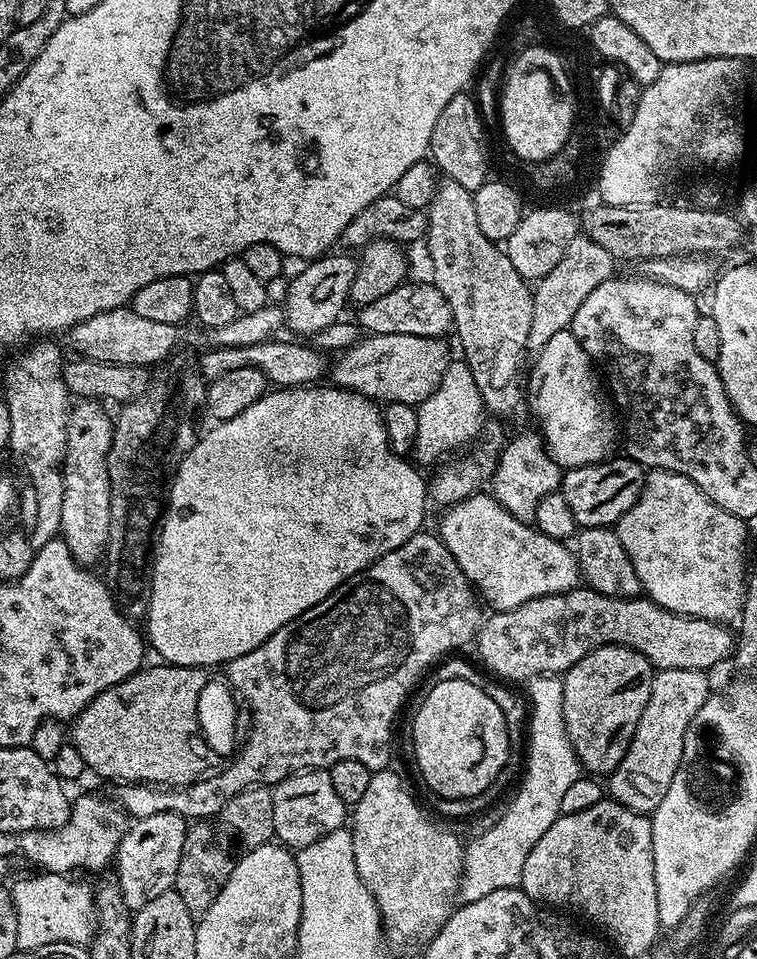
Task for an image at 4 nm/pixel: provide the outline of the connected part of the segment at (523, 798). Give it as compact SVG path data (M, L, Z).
M552 674L533 676L527 681L527 699L530 701L530 719L526 725L526 757L528 765L524 768L524 781L516 792L516 797L505 807L500 814L500 821L490 830L473 835L472 841L467 841L464 854L464 875L460 878L459 899L469 904L478 898L486 898L486 894L494 894L494 890L503 888L515 888L522 878L522 866L526 866L526 857L530 850L534 850L534 842L554 826L554 822L562 815L560 807L562 798L568 787L582 778L580 760L574 754L574 746L568 737L568 731L564 725L564 699L562 698L563 679Z

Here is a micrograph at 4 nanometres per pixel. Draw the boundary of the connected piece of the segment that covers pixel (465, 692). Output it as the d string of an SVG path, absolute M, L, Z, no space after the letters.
M437 680L433 688L424 696L424 701L416 708L416 717L412 720L412 752L416 755L416 768L422 779L428 783L437 797L446 800L465 800L482 794L490 785L501 778L500 771L508 764L510 741L506 718L498 710L498 702L490 698L474 682L465 680Z

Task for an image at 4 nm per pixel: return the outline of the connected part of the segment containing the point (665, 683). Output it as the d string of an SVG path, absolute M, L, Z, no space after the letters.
M659 670L653 675L650 702L646 702L646 710L642 710L642 718L634 730L634 738L622 762L618 762L616 769L607 777L606 792L611 799L635 812L651 814L656 811L658 802L666 798L666 790L670 790L670 782L682 762L682 746L686 738L686 730L694 714L698 714L698 710L702 710L702 706L708 701L710 695L708 678L710 678L708 672L698 670Z

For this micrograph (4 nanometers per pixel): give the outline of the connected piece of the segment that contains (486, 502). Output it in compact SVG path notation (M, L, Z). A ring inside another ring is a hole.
M481 490L475 496L468 496L462 502L452 504L443 509L442 515L444 517L441 518L438 529L440 541L446 550L450 550L450 554L454 554L454 562L458 562L462 574L478 593L479 599L485 605L489 604L489 609L498 612L514 610L522 606L522 602L581 587L580 567L573 549L565 541L546 538L546 534L542 534L531 523L510 514L510 510L503 508L495 496L487 491Z

